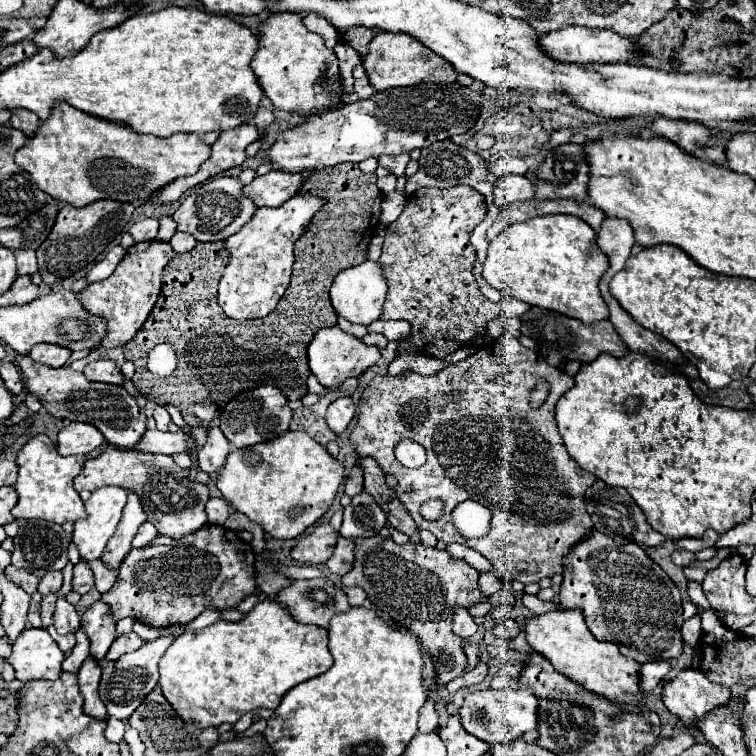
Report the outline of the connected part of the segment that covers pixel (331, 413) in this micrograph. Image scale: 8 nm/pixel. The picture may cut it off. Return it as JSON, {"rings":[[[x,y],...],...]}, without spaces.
{"rings":[[[339,397],[337,401],[333,401],[327,407],[325,421],[339,435],[339,433],[345,431],[345,427],[353,419],[353,415],[355,415],[355,403],[353,403],[353,399],[351,397]]]}

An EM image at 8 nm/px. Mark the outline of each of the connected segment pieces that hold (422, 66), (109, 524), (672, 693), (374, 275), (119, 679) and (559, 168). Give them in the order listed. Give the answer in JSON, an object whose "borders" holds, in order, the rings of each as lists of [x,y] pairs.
{"borders":[[[[379,31],[375,39],[369,43],[367,55],[363,55],[363,67],[377,91],[385,91],[391,87],[409,87],[421,83],[455,83],[457,71],[443,57],[427,49],[423,43],[413,39],[407,33],[391,33]]],[[[101,487],[85,501],[87,519],[75,521],[73,541],[83,559],[99,559],[107,541],[113,537],[121,519],[121,511],[127,503],[127,491],[123,487]]],[[[683,667],[673,681],[663,685],[663,703],[685,725],[695,725],[707,711],[725,705],[731,693],[729,687],[713,683],[701,669]]],[[[365,261],[361,265],[343,269],[333,285],[331,285],[331,303],[333,309],[337,311],[337,315],[345,317],[351,323],[361,323],[361,325],[371,325],[375,319],[381,317],[381,307],[385,303],[385,295],[387,295],[387,279],[383,275],[383,265],[377,261]]],[[[161,637],[153,643],[145,643],[137,651],[127,653],[125,657],[119,657],[117,661],[105,663],[101,683],[99,683],[99,693],[101,693],[101,701],[107,707],[109,717],[125,721],[133,715],[133,711],[141,705],[141,701],[147,697],[147,693],[157,685],[157,681],[159,681],[157,665],[159,665],[159,659],[163,657],[165,649],[169,647],[169,643],[171,643],[169,637]]],[[[559,145],[549,151],[539,151],[525,177],[535,185],[535,197],[537,201],[547,201],[547,199],[575,199],[575,201],[585,201],[587,199],[587,181],[589,181],[589,165],[583,153],[581,145]]]]}

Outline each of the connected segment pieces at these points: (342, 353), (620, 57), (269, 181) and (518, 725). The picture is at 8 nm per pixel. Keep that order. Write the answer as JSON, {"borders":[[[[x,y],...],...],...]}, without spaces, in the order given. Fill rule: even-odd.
{"borders":[[[[333,325],[333,327],[319,329],[315,333],[313,341],[309,343],[307,357],[309,357],[309,369],[317,377],[317,381],[321,385],[325,385],[327,389],[335,389],[337,383],[345,381],[351,375],[361,375],[371,365],[375,365],[379,361],[381,353],[379,353],[377,345],[365,345],[361,339],[343,333],[337,325]]],[[[577,25],[541,35],[539,45],[543,47],[543,53],[551,53],[551,57],[555,57],[557,61],[571,61],[571,63],[627,63],[629,53],[635,51],[633,41],[617,35],[615,31],[587,29]]],[[[273,169],[261,177],[255,177],[249,185],[243,187],[243,193],[247,193],[247,197],[251,197],[257,207],[279,207],[297,193],[307,177],[309,171],[285,173]]],[[[481,689],[471,691],[461,709],[461,723],[467,733],[475,735],[481,741],[487,741],[489,745],[495,743],[509,743],[517,737],[521,737],[525,731],[531,731],[537,727],[537,697],[531,689]]]]}

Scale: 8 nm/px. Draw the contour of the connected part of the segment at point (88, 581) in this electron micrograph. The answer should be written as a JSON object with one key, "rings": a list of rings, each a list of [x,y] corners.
{"rings":[[[81,559],[73,568],[73,591],[79,594],[85,594],[94,587],[94,583],[95,575],[93,575],[89,563]]]}

